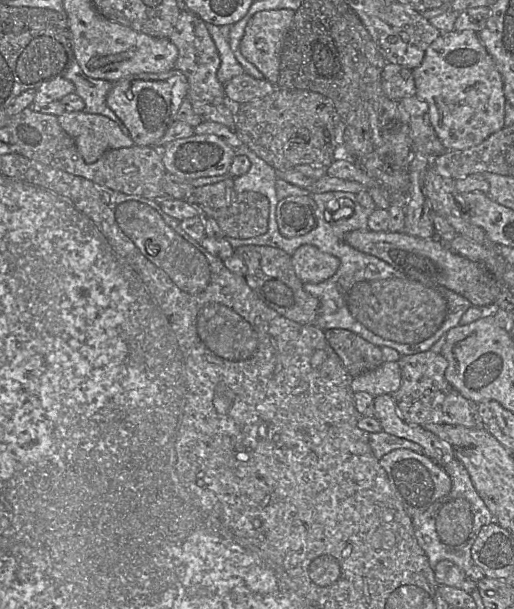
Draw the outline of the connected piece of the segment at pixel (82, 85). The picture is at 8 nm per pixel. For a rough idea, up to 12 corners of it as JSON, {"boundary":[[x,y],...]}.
{"boundary":[[75,58],[65,78],[84,112],[104,115],[130,135],[107,105],[112,82],[87,76]]}

